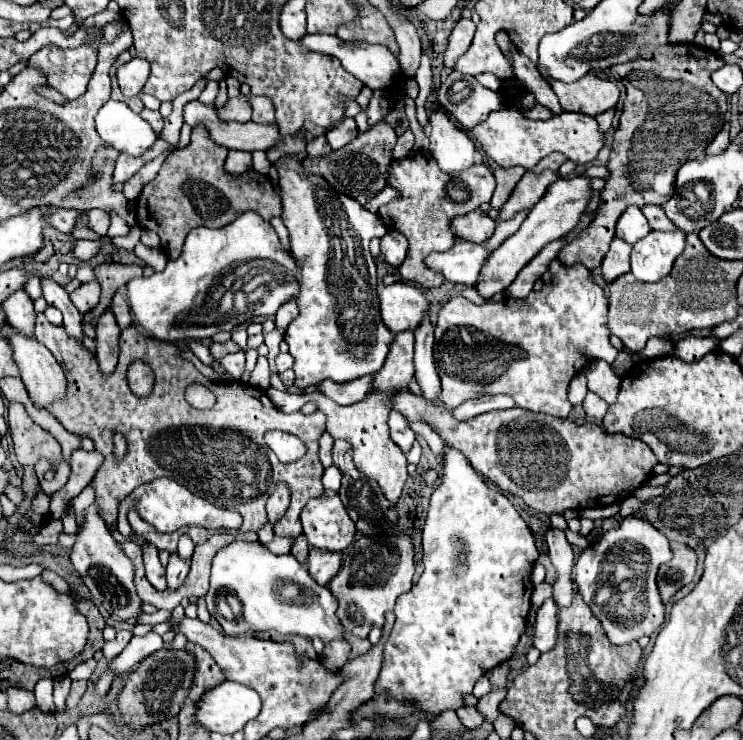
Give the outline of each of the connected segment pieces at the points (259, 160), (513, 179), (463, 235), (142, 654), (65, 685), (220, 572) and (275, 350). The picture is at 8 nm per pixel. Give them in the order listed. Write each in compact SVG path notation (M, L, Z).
M264 151L252 152L253 169L257 172L267 175L270 171L272 163L267 159Z
M497 168L495 170L495 180L497 180L497 188L495 188L495 194L493 194L493 198L491 198L491 208L495 208L495 210L499 210L503 204L505 204L505 200L511 196L511 192L513 192L513 188L515 188L515 184L519 182L519 178L525 174L525 170L523 168Z
M473 210L471 214L465 214L463 218L455 218L455 222L451 222L451 228L455 230L457 238L483 244L493 234L495 220L491 220L481 210Z
M149 632L145 636L133 636L131 642L129 642L129 646L115 660L109 662L109 670L99 680L95 696L105 696L109 692L109 688L111 688L111 680L113 678L117 678L121 674L127 674L137 662L141 662L149 654L157 652L159 648L163 648L163 640L155 632Z
M59 676L55 678L55 686L53 686L53 700L55 700L55 708L57 712L65 712L67 706L65 706L65 700L67 700L67 694L71 690L71 680L69 676Z
M237 540L215 554L205 602L209 614L217 618L223 632L229 636L263 632L269 628L281 634L319 636L325 644L343 638L343 626L335 616L337 600L329 588L317 584L307 572L307 566L297 562L291 554L271 554L259 540Z
M273 330L273 332L269 332L269 334L265 334L265 346L269 348L269 366L271 366L271 372L273 374L277 374L277 370L275 370L275 358L277 358L277 354L279 354L279 342L283 340L283 332L281 330Z

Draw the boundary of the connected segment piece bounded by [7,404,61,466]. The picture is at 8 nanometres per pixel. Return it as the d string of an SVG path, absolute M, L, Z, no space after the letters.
M9 404L7 422L19 464L35 466L39 458L47 458L55 466L61 462L59 442L39 424L35 424L21 404Z

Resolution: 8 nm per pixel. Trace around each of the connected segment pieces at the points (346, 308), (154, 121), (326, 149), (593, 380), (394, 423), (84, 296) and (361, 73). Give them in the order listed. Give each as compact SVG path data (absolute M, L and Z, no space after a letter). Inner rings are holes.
M283 156L275 162L279 172L279 190L281 190L281 220L289 230L291 252L301 264L299 274L299 296L297 306L301 310L299 318L289 324L285 332L285 342L289 344L289 354L295 358L293 372L295 384L307 388L325 378L335 382L349 382L365 374L377 374L387 358L389 344L393 334L385 328L379 314L379 296L377 296L377 274L375 258L369 252L371 238L381 238L387 234L387 226L379 214L367 212L359 202L347 198L345 194L335 194L329 182L317 174L307 174L297 156Z
M144 107L140 116L151 124L156 134L161 133L164 125L164 118L161 116L159 111L153 111Z
M319 134L317 138L313 138L309 144L307 144L307 154L311 158L317 158L317 156L327 156L331 152L331 146L325 138L325 134Z
M593 360L587 368L585 368L585 376L589 380L589 390L599 394L607 404L613 404L617 400L617 392L619 392L619 384L621 378L615 376L615 372L611 370L611 366L607 362L601 360Z
M393 410L389 414L389 422L387 424L389 424L389 436L391 436L391 440L407 454L411 450L413 442L415 442L415 432L409 428L409 422L401 414L397 414Z
M93 280L93 282L81 284L77 290L73 290L73 292L69 294L69 298L71 298L71 302L75 304L75 308L77 308L81 314L85 314L85 312L89 312L91 308L97 306L99 294L101 294L101 286L99 286L99 282Z
M307 34L301 44L309 50L315 52L323 52L329 56L337 56L343 64L345 70L349 70L355 78L359 78L365 86L369 86L371 90L385 89L395 79L401 76L401 68L399 68L399 60L395 58L395 54L391 54L389 48L385 46L377 46L377 44L367 44L367 42L343 42L337 36L327 36L327 34Z

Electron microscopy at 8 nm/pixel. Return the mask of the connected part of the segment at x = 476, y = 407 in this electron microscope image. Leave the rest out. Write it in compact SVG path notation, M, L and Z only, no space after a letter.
M503 394L501 396L481 396L471 402L463 402L463 406L457 406L451 414L457 420L469 420L473 416L479 416L479 414L485 414L491 410L505 410L505 408L513 408L513 406L515 406L515 400L507 398Z

